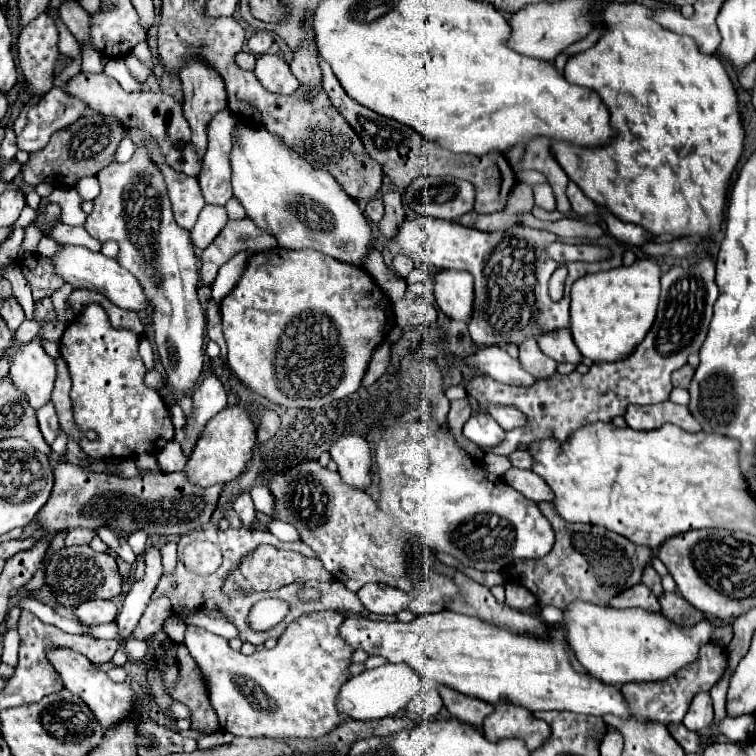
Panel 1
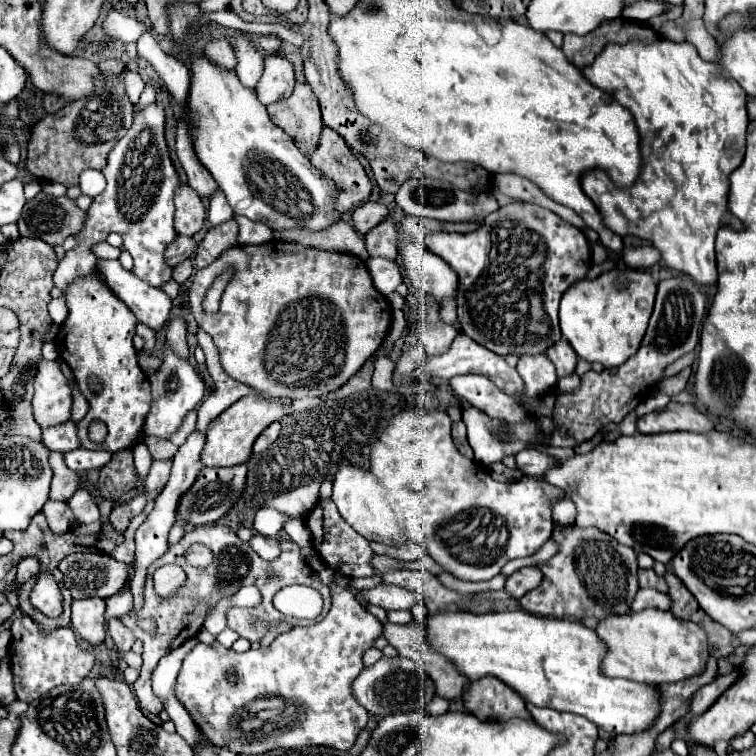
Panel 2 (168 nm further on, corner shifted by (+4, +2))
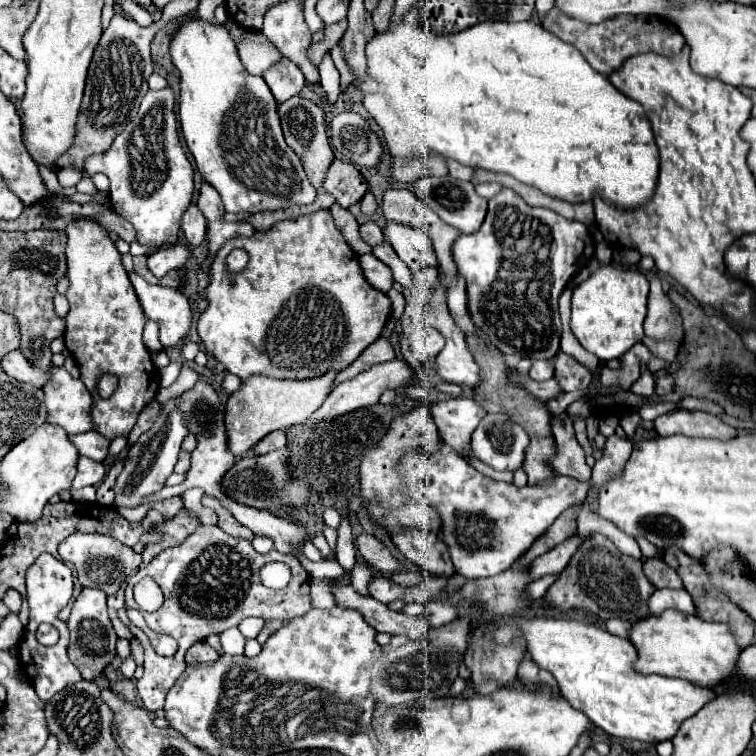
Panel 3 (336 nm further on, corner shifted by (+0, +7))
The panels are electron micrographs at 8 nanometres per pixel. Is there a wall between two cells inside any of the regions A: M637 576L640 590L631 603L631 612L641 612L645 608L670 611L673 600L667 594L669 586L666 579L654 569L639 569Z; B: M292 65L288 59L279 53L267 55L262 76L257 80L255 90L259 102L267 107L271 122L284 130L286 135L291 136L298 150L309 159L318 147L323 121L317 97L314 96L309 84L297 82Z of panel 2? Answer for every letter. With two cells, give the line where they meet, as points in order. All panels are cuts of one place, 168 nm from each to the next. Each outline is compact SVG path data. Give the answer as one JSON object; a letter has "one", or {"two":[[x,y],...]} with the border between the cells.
{"A":{"two":[[640,588],[654,587],[666,593]]},"B":{"two":[[297,82],[287,97],[269,103],[266,106]]}}

